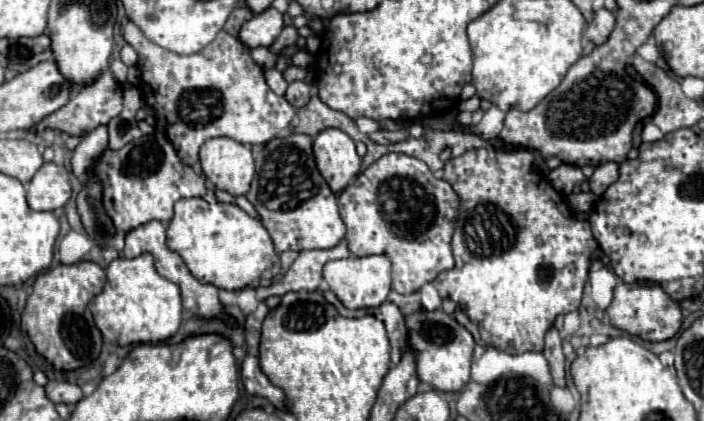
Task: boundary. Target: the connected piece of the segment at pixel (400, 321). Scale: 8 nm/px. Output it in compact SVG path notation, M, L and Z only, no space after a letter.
M384 302L382 306L374 308L372 314L384 322L386 330L388 330L388 338L392 344L392 362L396 364L402 356L402 352L408 348L406 340L408 340L408 330L404 324L404 316L400 312L398 306L394 306L392 302Z

